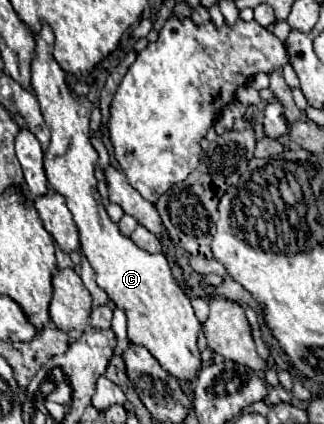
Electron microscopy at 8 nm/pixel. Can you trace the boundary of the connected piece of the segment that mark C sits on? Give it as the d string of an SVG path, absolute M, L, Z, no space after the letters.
M43 25L41 33L35 37L37 55L31 63L31 85L33 85L33 91L39 99L45 123L51 129L51 145L45 151L45 171L47 171L49 185L53 185L53 189L67 199L67 207L71 209L73 219L75 219L79 233L81 233L81 249L83 249L85 257L89 259L89 263L97 275L97 285L109 295L109 299L117 307L125 309L129 341L135 345L147 347L151 351L151 355L159 361L159 365L169 375L177 377L179 381L189 383L197 377L197 371L201 367L201 351L197 347L197 333L201 331L201 323L197 321L187 295L177 285L177 281L169 269L167 257L163 253L157 253L157 255L145 253L129 237L121 235L119 227L107 217L105 207L101 205L101 197L97 193L97 179L95 179L95 167L97 167L99 157L97 157L97 151L89 143L89 117L91 117L93 105L89 103L89 99L77 97L69 89L69 85L65 81L65 71L59 67L59 63L51 55L53 53L53 39L55 37L53 37L51 29L47 25Z

